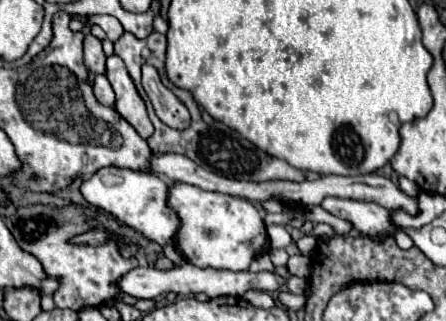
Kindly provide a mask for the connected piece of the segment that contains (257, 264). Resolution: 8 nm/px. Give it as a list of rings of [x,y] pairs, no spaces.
[[[265,253],[265,255],[261,255],[261,257],[257,257],[253,263],[251,263],[251,271],[255,271],[255,273],[259,273],[259,271],[275,271],[275,265],[271,263],[271,259],[269,259],[269,255]]]

